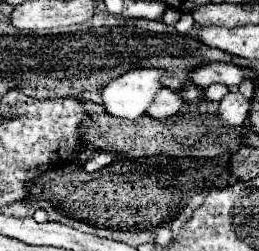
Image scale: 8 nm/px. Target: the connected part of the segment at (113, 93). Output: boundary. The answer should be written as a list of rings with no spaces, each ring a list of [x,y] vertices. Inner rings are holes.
[[[137,68],[115,80],[111,80],[103,88],[103,106],[111,116],[135,120],[141,118],[151,106],[155,94],[163,88],[165,70],[153,68]]]

